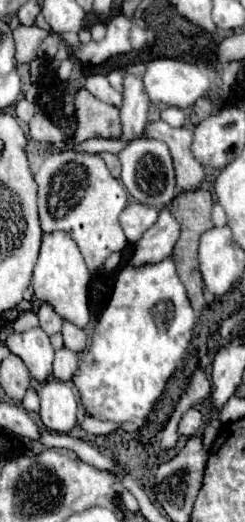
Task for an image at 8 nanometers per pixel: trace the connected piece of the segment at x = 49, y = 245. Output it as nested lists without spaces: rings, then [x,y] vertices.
[[[51,233],[43,235],[43,245],[41,245],[41,255],[33,271],[33,291],[35,297],[43,303],[49,303],[57,315],[61,315],[65,321],[85,329],[89,323],[89,299],[87,299],[87,289],[89,289],[91,273],[85,267],[85,261],[77,249],[77,245],[67,237],[67,233]]]

